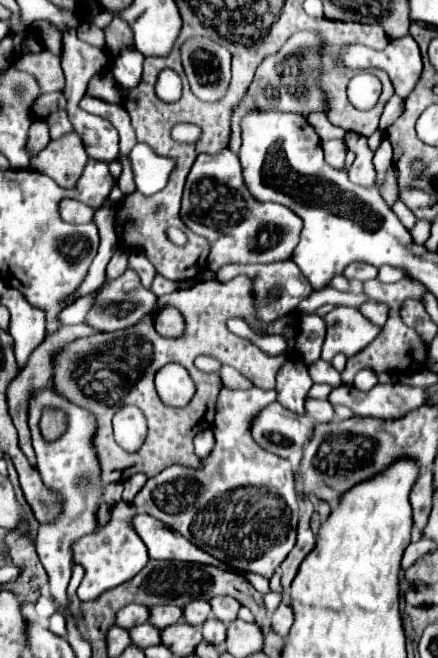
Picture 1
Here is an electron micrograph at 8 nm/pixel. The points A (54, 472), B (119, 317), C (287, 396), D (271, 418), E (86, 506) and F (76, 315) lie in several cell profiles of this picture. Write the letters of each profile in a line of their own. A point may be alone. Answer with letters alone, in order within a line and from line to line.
A E
B
C
D
F

